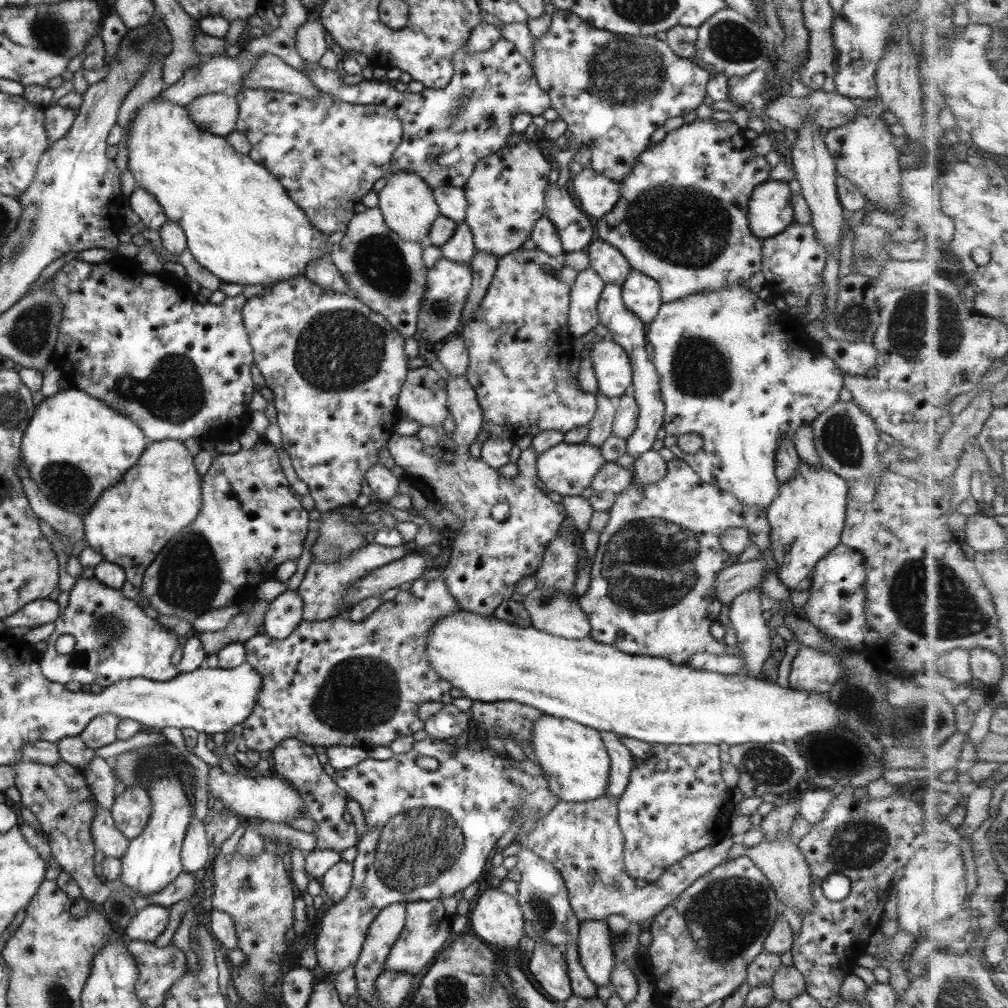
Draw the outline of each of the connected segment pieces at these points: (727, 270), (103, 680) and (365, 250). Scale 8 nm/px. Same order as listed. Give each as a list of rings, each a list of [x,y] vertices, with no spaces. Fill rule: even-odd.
[[[695,118],[690,123],[683,123],[679,128],[667,133],[659,143],[647,147],[637,158],[631,172],[622,178],[619,182],[619,198],[615,203],[613,210],[605,216],[599,218],[596,222],[597,238],[614,246],[629,263],[631,269],[637,272],[645,273],[645,276],[652,278],[660,288],[661,302],[669,300],[679,300],[683,296],[689,296],[694,292],[703,292],[704,290],[714,290],[723,288],[731,284],[745,284],[750,276],[753,276],[761,268],[761,243],[751,234],[748,225],[748,203],[752,190],[761,183],[769,181],[769,165],[764,156],[757,156],[750,149],[750,141],[743,139],[740,132],[742,130],[730,119],[727,121],[699,120]]]
[[[91,578],[76,579],[68,591],[67,606],[53,622],[53,632],[46,638],[46,651],[38,661],[46,681],[62,684],[97,684],[102,688],[119,680],[145,678],[155,682],[171,680],[178,676],[176,666],[171,664],[173,649],[182,640],[157,620],[147,617],[135,600],[127,599],[120,590],[109,588]],[[61,634],[75,639],[72,651],[62,655],[55,651],[55,640]],[[101,646],[113,646],[111,656],[99,658]]]
[[[377,207],[355,213],[338,244],[327,254],[352,296],[380,314],[402,339],[416,331],[419,303],[425,288],[426,266],[421,260],[423,244],[409,242],[385,226]]]

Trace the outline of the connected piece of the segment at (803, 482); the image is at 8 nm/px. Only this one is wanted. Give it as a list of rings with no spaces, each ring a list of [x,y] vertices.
[[[799,461],[797,470],[793,472],[793,478],[780,482],[775,498],[765,509],[769,523],[769,557],[773,568],[777,570],[778,579],[790,588],[803,586],[804,578],[809,578],[813,565],[826,555],[831,549],[840,544],[840,534],[844,526],[846,483],[837,474],[831,473],[825,467],[807,466]]]

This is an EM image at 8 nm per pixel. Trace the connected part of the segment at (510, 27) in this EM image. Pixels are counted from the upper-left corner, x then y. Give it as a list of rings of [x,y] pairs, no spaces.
[[[482,11],[480,20],[489,24],[494,24],[500,28],[500,38],[504,38],[513,44],[513,47],[521,54],[521,57],[529,63],[533,63],[533,52],[531,52],[531,45],[533,45],[534,38],[527,29],[526,22],[510,22],[502,23],[498,21],[493,15]]]

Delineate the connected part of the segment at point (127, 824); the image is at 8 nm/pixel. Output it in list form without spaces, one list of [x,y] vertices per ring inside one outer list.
[[[130,786],[116,793],[110,808],[115,828],[130,841],[139,836],[152,811],[148,793],[139,786]]]

